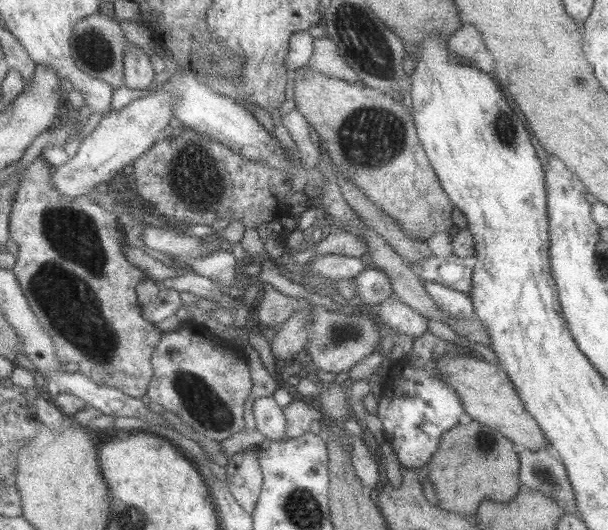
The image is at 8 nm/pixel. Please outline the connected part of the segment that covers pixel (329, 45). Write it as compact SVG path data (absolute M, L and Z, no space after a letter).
M329 36L316 40L316 50L309 66L349 83L360 81L360 75L341 57L337 42Z

